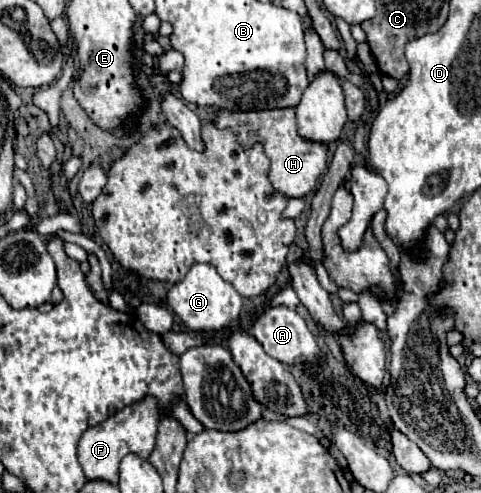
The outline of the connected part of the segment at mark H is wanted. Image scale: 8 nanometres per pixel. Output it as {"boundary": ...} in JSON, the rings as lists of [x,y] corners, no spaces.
{"boundary":[[[220,109],[214,117],[218,129],[230,129],[234,139],[242,147],[260,143],[266,157],[270,159],[270,183],[282,197],[306,197],[310,195],[322,173],[328,169],[328,147],[310,143],[296,133],[296,115],[294,109],[270,109],[270,111],[226,111]]]}

